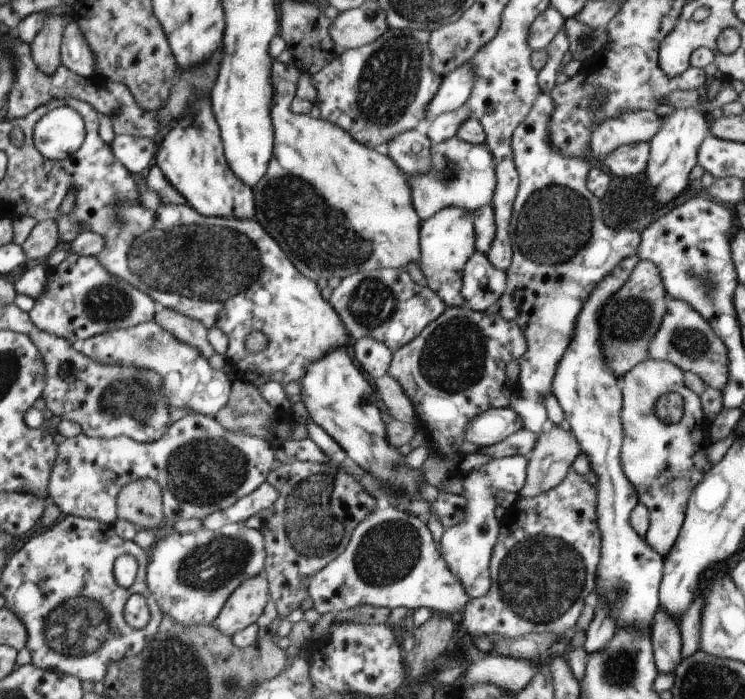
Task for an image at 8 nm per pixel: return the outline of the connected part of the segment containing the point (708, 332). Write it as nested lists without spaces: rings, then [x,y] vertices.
[[[667,300],[669,312],[665,312],[665,324],[661,324],[661,332],[657,332],[657,336],[653,336],[653,344],[649,344],[649,360],[677,365],[683,373],[689,371],[697,374],[706,387],[720,391],[728,376],[727,351],[723,341],[715,336],[707,321],[685,300]]]

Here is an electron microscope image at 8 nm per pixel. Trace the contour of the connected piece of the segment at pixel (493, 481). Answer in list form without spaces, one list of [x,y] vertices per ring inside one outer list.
[[[515,455],[489,460],[481,469],[465,472],[461,479],[461,496],[465,506],[460,512],[463,520],[444,529],[440,538],[440,552],[448,568],[456,575],[470,598],[485,596],[490,585],[489,561],[495,544],[499,523],[495,519],[495,494],[497,492],[518,493],[523,486],[527,456]]]

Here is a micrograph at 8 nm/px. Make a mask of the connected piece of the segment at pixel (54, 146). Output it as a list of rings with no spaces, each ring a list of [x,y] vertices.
[[[63,105],[38,119],[33,139],[43,156],[62,161],[77,152],[87,136],[85,120],[78,108]]]

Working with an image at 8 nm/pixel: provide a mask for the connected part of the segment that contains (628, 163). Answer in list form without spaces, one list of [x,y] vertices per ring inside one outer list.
[[[646,142],[621,145],[605,154],[601,164],[611,176],[635,176],[646,167],[648,152]]]

